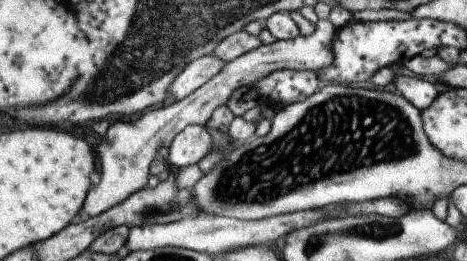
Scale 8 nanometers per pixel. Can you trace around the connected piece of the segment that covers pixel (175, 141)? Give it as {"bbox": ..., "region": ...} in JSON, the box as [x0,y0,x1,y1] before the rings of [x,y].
{"bbox":[166,125,211,171],"region":[[[187,125],[170,140],[166,163],[177,171],[197,164],[211,150],[211,139],[204,127]]]}

